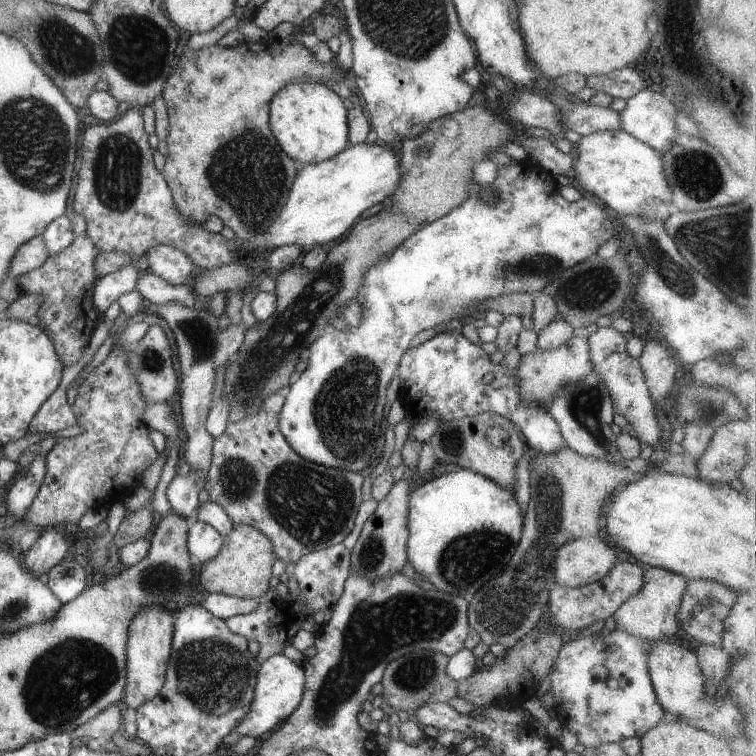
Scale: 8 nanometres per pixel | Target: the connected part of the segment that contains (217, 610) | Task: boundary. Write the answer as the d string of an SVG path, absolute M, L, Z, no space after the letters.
M210 593L209 596L202 597L199 604L213 614L215 618L226 620L233 615L244 615L257 608L258 598L242 599L227 596L219 593Z

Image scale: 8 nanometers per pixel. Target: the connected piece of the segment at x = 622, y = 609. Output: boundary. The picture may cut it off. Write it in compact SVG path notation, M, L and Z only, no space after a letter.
M643 567L642 579L641 588L629 595L613 612L615 628L649 642L671 640L679 630L676 614L688 580L680 574L659 567Z

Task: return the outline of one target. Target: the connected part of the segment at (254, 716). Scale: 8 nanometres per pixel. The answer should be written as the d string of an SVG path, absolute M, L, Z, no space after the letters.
M281 653L272 654L259 665L249 710L245 712L245 718L237 721L237 726L231 732L261 740L295 710L303 694L303 684L305 684L303 665L296 664Z

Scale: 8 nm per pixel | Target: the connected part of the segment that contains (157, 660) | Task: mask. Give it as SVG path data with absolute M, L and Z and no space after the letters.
M160 604L141 608L129 622L125 643L125 688L121 696L123 708L137 710L159 694L163 682L173 634L174 613L167 612Z

